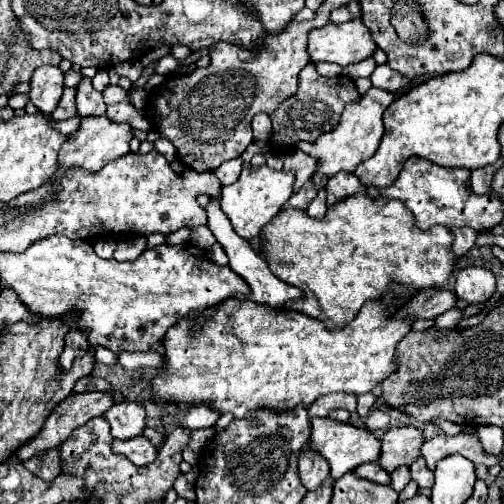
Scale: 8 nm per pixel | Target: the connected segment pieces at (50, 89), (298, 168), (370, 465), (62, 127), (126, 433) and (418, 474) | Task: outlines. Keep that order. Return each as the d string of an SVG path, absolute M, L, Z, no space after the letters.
M40 66L30 80L30 102L42 112L52 114L64 90L64 72L58 66Z
M300 150L290 152L284 160L284 170L292 170L296 176L294 190L300 190L300 186L304 186L304 182L308 182L312 178L316 168L318 168L318 162Z
M366 462L366 464L360 464L356 470L354 470L356 476L360 478L366 478L370 482L376 482L376 484L388 484L390 476L386 470L382 470L376 462Z
M76 116L72 120L64 120L64 122L52 122L52 128L56 128L64 136L70 136L78 128L78 122L80 122L80 116Z
M124 400L122 404L112 406L112 410L104 412L104 418L110 422L112 436L118 440L130 440L144 432L146 428L146 410L142 404Z
M418 458L410 466L410 474L412 474L412 480L418 484L418 488L430 488L434 482L434 474L432 474L432 470L428 470L424 458Z

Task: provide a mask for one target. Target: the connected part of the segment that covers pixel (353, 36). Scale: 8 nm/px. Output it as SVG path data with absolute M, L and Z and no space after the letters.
M328 20L326 26L310 30L308 34L308 54L312 62L336 62L348 66L372 56L376 44L370 30L362 20L350 20L334 24Z

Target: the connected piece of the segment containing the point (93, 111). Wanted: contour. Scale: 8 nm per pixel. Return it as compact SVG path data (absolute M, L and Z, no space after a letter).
M82 78L82 82L76 86L76 106L80 116L102 116L106 112L106 104L102 100L102 92L94 90L90 78Z

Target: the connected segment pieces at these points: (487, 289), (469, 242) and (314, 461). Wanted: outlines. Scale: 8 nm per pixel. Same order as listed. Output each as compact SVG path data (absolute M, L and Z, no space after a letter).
M468 266L456 274L456 296L466 304L482 304L496 292L496 278L490 270Z
M464 226L462 228L452 228L450 230L452 234L454 234L452 251L456 256L461 257L467 254L467 252L475 246L478 233L474 229Z
M306 446L302 448L302 454L298 458L298 470L300 470L300 478L304 486L310 492L322 486L330 478L328 462L324 462L324 458L320 458L318 454L312 454L310 450L306 450Z

